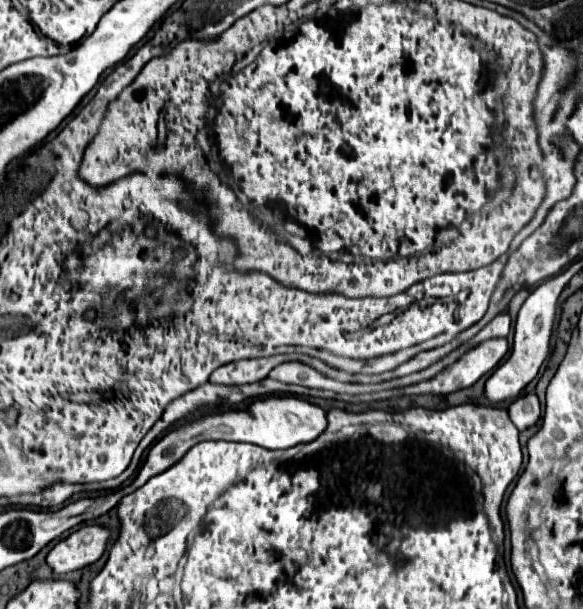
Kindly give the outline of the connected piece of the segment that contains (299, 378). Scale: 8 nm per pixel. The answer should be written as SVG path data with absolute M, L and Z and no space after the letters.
M284 362L270 372L270 378L280 380L284 384L304 384L308 388L322 388L322 390L332 390L332 392L348 392L348 394L372 392L372 388L368 388L368 384L338 382L302 362Z

